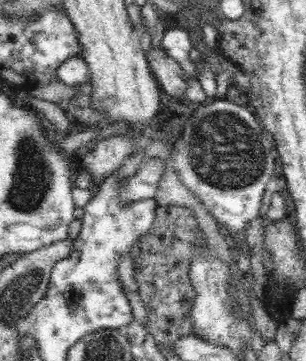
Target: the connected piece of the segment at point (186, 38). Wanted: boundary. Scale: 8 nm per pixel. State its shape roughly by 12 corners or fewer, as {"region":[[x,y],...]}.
{"region":[[189,29],[164,31],[160,45],[186,75],[195,75]]}

